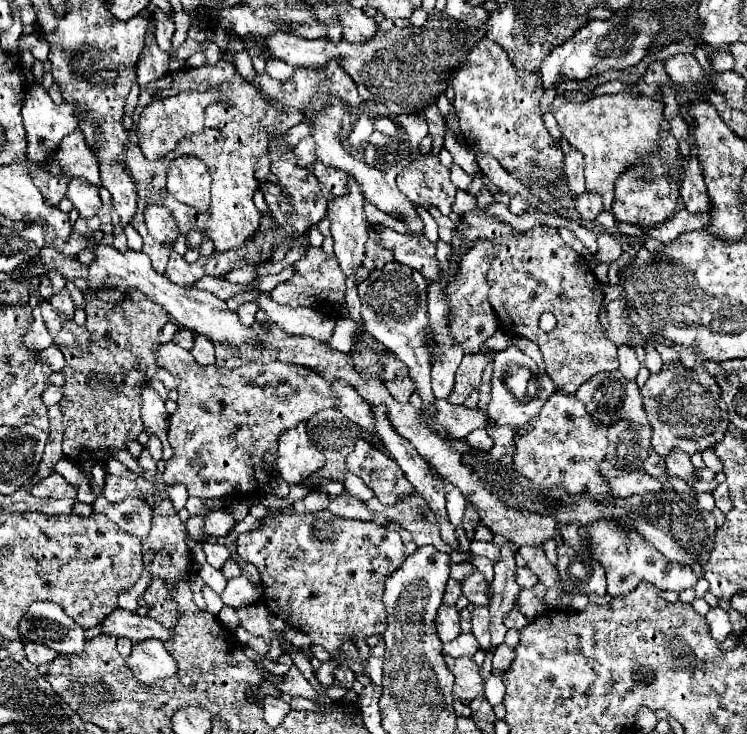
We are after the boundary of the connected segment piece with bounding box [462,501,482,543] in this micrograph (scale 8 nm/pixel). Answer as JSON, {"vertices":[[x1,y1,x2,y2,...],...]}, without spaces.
{"vertices":[[468,501,466,505,466,513,464,513,464,521,462,521,462,527,466,531,466,539,472,543,474,541,474,535,476,535,476,527,482,525,482,517,478,515,476,507]]}

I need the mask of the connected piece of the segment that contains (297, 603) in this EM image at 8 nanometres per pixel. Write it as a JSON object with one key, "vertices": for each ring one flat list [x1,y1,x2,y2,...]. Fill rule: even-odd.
{"vertices":[[324,509,304,515,276,513,274,517,266,517,260,529,242,533,236,545,238,555,256,565,264,589,264,605,272,615,306,633,312,639,312,645,322,645,330,655,342,653,340,645,346,637,356,641,358,651,364,659,370,655,366,637,386,631,386,613,382,605,384,579,394,573,404,559,404,543,400,539,400,533,390,531,388,527,374,525,370,521,340,519]]}

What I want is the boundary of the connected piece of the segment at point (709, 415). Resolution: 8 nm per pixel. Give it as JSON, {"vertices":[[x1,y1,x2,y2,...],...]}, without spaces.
{"vertices":[[684,367,664,369,648,377,640,395,652,427,652,447,660,457,674,449,694,455,696,451,714,447,714,443,722,441,726,435,730,423,726,419,726,405,720,397,720,385,710,373,698,373]]}

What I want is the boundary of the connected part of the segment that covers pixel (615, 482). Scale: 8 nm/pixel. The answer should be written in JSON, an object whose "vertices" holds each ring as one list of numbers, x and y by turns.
{"vertices":[[602,461,598,465,598,473,608,481,613,498,610,499,624,499,630,495,646,495,646,493,658,493,664,487,672,487,665,474,662,477,651,477,646,473,644,464,641,470,622,471,615,469,608,461]]}

